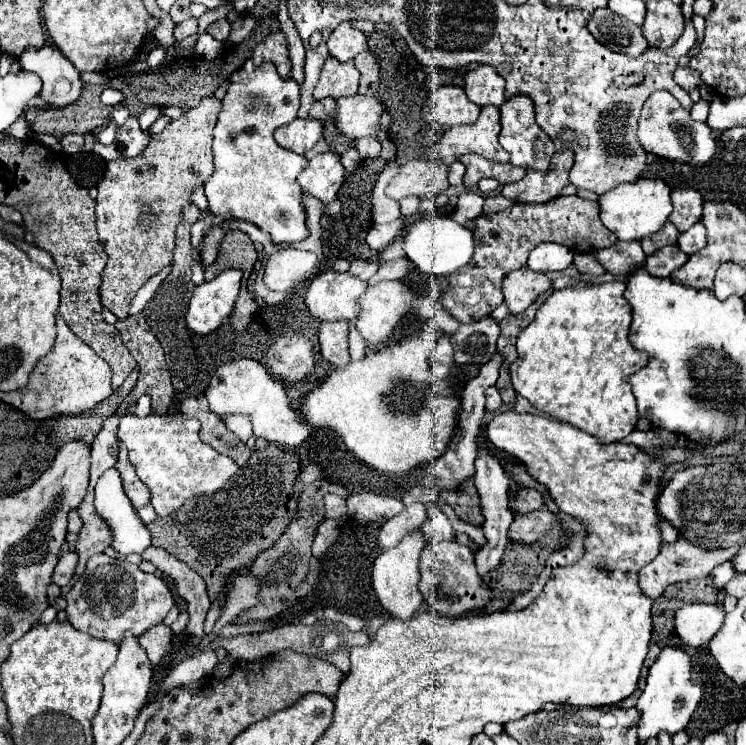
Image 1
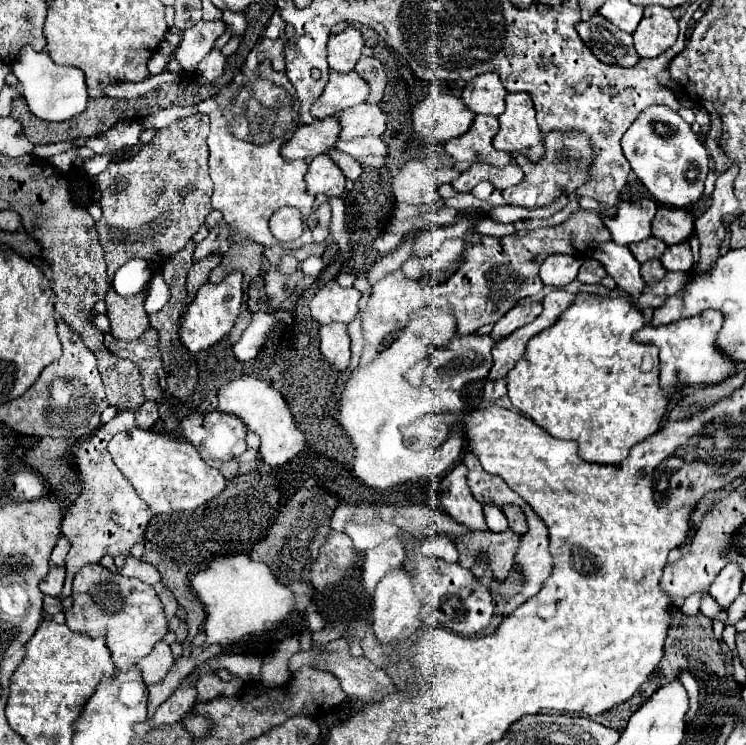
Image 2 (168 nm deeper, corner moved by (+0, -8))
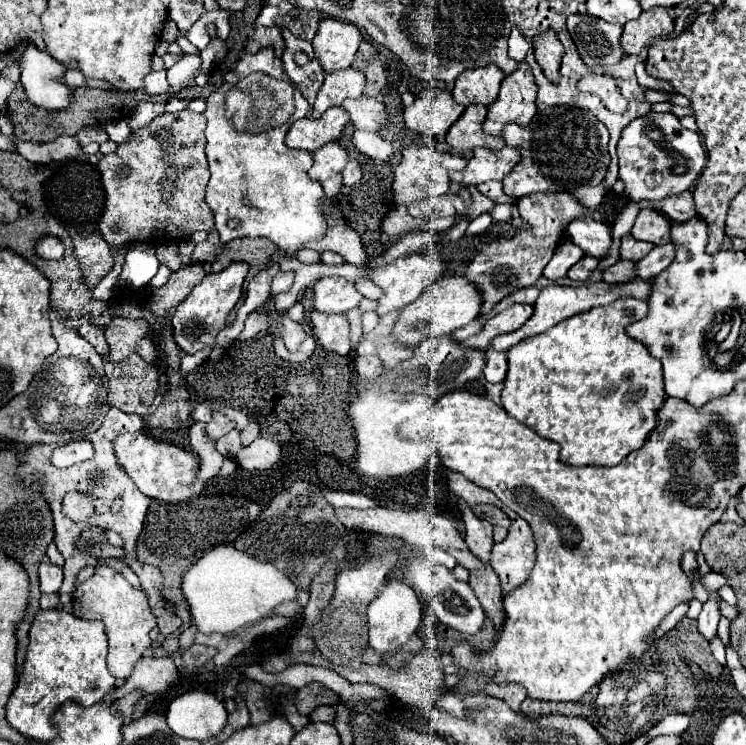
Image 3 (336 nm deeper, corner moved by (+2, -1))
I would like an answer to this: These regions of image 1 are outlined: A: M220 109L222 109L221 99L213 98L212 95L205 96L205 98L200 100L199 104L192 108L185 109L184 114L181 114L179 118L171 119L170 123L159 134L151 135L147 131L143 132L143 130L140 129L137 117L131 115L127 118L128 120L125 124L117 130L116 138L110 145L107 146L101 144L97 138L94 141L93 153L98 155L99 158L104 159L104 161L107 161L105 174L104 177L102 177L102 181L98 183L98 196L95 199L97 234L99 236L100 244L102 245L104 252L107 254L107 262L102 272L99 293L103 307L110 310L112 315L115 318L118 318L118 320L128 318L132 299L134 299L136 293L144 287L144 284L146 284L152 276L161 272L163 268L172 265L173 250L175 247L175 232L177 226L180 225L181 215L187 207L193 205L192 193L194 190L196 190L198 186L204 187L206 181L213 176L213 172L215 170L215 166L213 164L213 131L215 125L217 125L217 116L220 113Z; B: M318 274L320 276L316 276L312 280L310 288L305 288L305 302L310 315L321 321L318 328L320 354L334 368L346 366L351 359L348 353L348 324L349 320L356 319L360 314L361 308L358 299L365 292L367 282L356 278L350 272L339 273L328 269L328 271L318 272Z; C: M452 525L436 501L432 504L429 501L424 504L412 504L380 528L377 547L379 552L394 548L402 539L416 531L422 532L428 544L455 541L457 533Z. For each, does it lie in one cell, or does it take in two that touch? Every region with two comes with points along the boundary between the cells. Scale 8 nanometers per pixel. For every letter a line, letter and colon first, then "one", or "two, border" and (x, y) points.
A: two, border (151, 135), (148, 143), (136, 155), (107, 161)
B: two, border (321, 321), (335, 319), (346, 319), (348, 321)
C: two, border (426, 502), (425, 519), (421, 530)

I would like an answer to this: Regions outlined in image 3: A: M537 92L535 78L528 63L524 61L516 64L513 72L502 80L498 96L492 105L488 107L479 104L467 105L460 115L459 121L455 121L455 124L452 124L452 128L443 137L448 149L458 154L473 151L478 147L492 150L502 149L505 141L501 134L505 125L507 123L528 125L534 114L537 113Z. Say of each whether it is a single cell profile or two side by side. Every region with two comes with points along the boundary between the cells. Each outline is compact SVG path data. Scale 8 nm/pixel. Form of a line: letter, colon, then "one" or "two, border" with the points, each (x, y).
A: two, border (487, 107), (487, 113), (481, 128), (486, 133), (500, 135)

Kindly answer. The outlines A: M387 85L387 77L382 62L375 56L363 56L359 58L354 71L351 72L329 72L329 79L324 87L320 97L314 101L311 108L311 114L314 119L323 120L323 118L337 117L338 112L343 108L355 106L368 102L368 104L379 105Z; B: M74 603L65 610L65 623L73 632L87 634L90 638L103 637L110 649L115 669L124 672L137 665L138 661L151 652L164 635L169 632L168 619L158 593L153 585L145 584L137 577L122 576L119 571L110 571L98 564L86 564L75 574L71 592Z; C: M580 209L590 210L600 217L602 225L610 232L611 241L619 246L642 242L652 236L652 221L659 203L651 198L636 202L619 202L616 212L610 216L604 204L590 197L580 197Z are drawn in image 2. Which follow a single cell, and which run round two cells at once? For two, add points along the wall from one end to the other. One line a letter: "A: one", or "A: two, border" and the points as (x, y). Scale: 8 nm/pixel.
A: two, border (352, 71), (355, 71), (367, 83), (368, 93), (366, 101)
B: one
C: one

